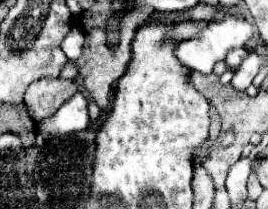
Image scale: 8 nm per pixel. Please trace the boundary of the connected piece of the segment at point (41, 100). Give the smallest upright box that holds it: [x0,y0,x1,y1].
[25,77,77,121]

